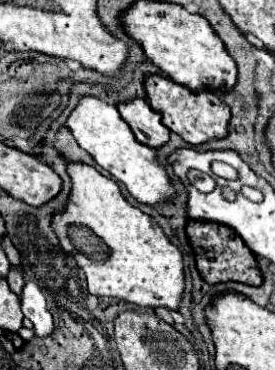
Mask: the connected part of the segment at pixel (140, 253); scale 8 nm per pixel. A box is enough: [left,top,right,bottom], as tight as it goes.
[53,162,185,310]

